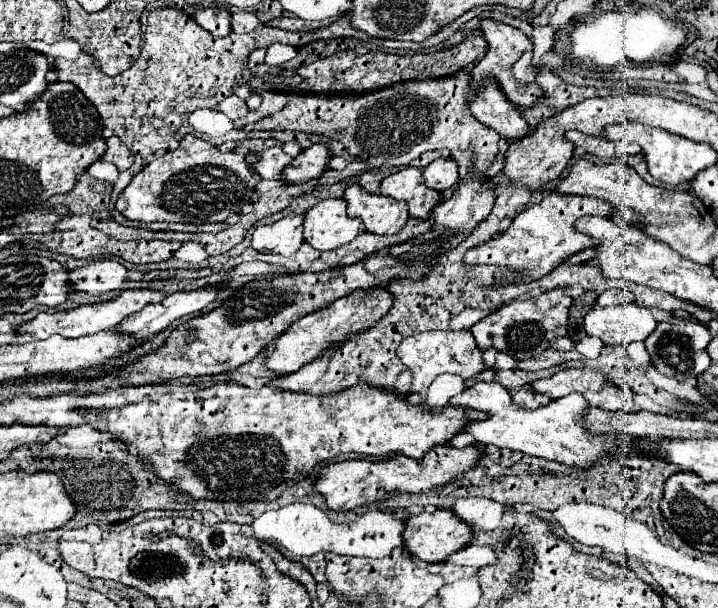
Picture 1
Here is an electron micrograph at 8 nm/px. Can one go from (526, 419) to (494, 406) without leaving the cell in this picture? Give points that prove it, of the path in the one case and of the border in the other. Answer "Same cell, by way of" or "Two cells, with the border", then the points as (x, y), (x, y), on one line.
Same cell, by way of (510, 413)

